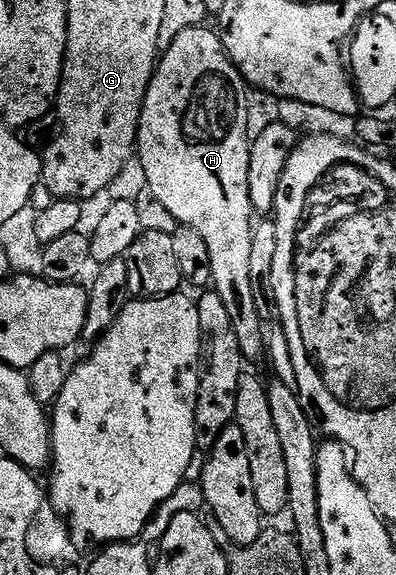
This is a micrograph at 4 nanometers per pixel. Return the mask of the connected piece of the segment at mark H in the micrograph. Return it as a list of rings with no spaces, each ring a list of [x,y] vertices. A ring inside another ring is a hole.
[[[208,25],[192,26],[179,36],[175,36],[172,44],[164,47],[160,55],[157,69],[153,71],[153,79],[145,93],[145,103],[141,109],[141,123],[137,126],[137,145],[135,154],[143,164],[146,172],[146,184],[148,193],[153,194],[153,198],[174,218],[174,223],[190,226],[207,240],[207,248],[211,252],[211,279],[212,289],[219,296],[223,296],[223,304],[227,307],[227,313],[231,316],[231,324],[235,327],[235,336],[239,336],[239,348],[243,352],[246,360],[253,358],[265,358],[267,354],[267,330],[263,328],[263,320],[255,308],[255,292],[251,288],[251,240],[253,239],[253,228],[255,225],[255,215],[251,196],[249,195],[249,185],[247,184],[247,172],[249,171],[249,148],[251,145],[251,133],[249,134],[249,93],[250,87],[247,85],[245,77],[241,75],[237,65],[230,60],[229,53],[225,50],[225,45],[221,43],[221,34],[216,29],[208,30]]]

